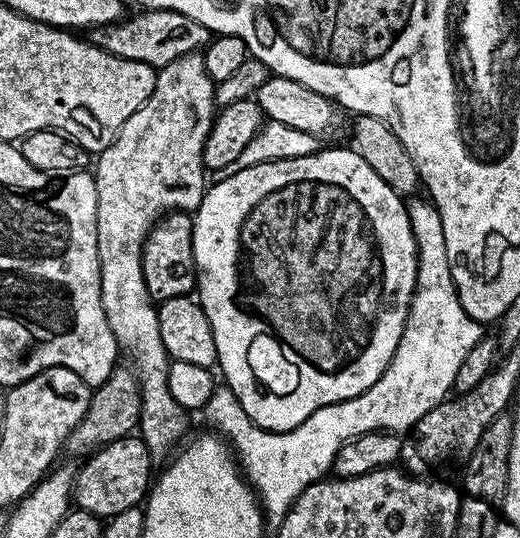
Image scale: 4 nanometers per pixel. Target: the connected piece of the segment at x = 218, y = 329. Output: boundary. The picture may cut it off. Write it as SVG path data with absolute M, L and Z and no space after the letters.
M323 147L321 150L313 152L311 156L297 156L291 160L273 160L256 166L238 168L229 174L223 175L218 178L223 178L223 180L218 180L215 184L213 181L207 187L205 198L200 202L200 206L192 216L194 222L192 246L194 247L194 270L196 273L196 299L201 304L204 314L208 314L208 322L212 326L212 338L216 338L217 367L222 368L222 376L226 379L223 380L225 387L230 388L232 394L236 394L240 406L244 406L244 414L248 414L250 421L260 425L261 428L265 428L267 432L287 432L292 430L296 426L300 426L300 422L307 420L316 410L320 410L329 404L339 404L345 400L351 400L360 394L364 394L364 390L371 388L380 378L380 374L384 374L388 362L392 362L392 354L396 354L396 346L404 334L404 326L410 313L410 303L414 297L416 270L418 269L418 247L412 234L410 213L403 197L394 192L392 186L388 186L388 182L384 182L384 178L380 178L380 174L376 174L376 170L372 170L372 166L368 166L368 162L364 162L364 158L360 158L360 154L354 151L353 147L325 148Z

